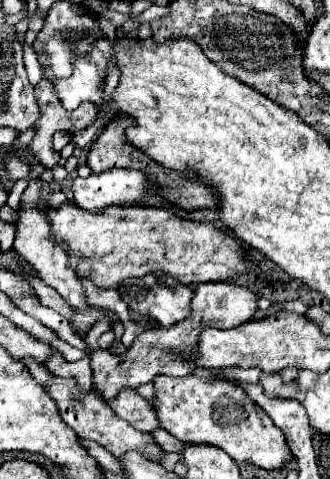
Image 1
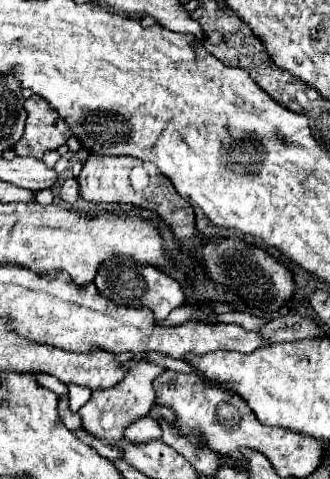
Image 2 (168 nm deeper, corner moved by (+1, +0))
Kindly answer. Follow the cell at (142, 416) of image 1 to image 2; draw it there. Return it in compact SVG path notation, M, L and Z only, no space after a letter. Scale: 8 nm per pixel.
M148 416L140 418L138 422L134 422L132 426L126 428L124 438L132 444L142 444L142 442L150 442L150 440L160 440L162 438L162 430L160 424Z

